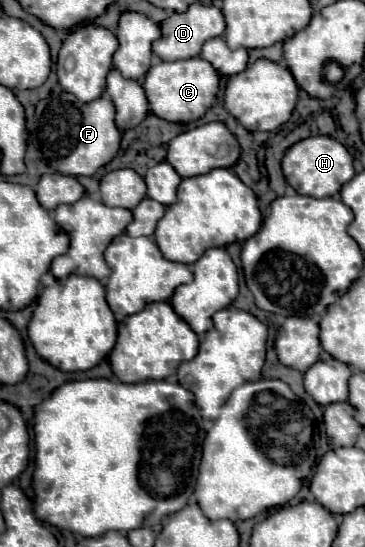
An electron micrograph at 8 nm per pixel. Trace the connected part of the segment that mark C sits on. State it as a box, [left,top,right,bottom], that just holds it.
[144,57,220,123]

